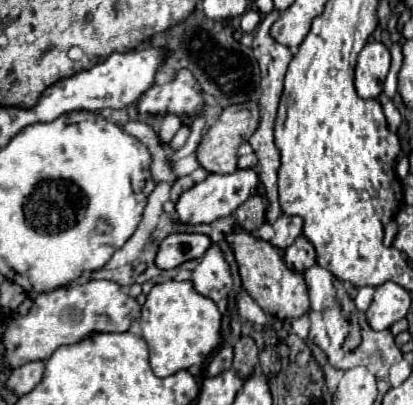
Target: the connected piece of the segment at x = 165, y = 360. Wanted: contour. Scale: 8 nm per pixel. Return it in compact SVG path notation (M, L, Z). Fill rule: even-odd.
M163 282L153 286L141 310L141 336L145 338L151 354L151 370L155 376L165 378L179 370L199 366L221 342L221 314L211 302L195 292L191 282Z

